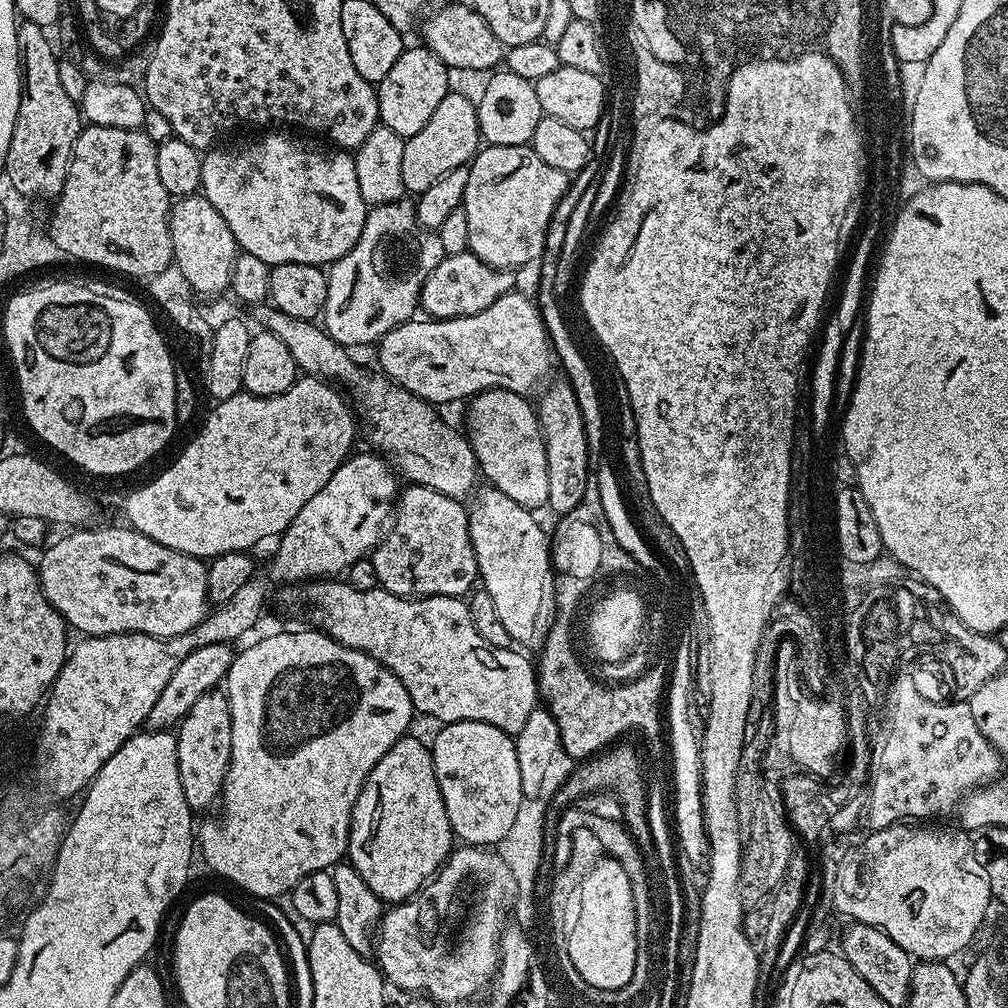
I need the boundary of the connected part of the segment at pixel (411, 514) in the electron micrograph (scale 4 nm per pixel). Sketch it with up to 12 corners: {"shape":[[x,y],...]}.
{"shape":[[399,493],[374,549],[379,587],[467,597],[478,584],[468,508]]}

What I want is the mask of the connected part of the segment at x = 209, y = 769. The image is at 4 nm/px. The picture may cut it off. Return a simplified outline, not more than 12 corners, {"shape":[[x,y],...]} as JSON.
{"shape":[[224,690],[202,694],[175,733],[193,813],[221,799],[232,753]]}

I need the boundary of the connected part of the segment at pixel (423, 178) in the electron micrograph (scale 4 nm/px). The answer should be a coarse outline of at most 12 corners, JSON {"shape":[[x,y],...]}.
{"shape":[[449,90],[402,150],[405,193],[471,164],[473,97]]}

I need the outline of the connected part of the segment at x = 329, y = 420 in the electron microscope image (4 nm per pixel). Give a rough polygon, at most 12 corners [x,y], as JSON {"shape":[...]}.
{"shape":[[304,374],[241,390],[143,492],[176,552],[276,538],[353,451],[358,416]]}

